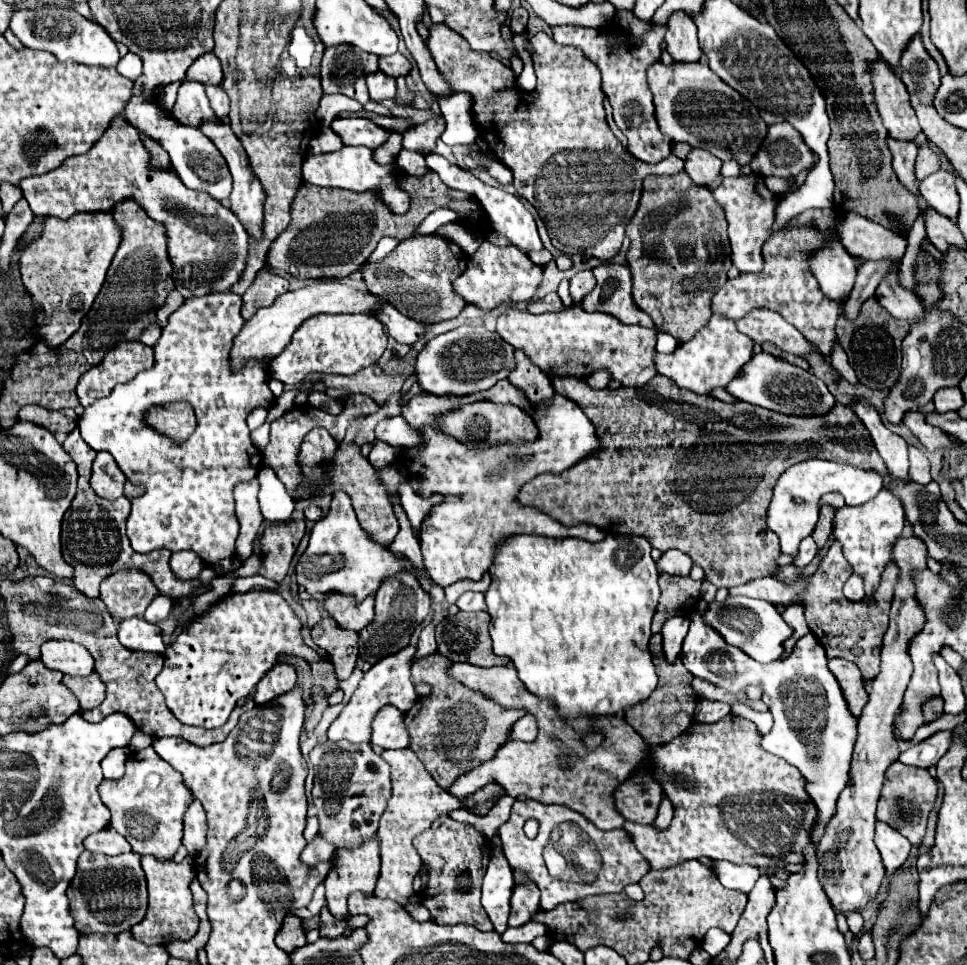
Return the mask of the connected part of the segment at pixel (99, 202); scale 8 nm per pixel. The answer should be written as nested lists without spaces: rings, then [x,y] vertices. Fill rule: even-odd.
[[[117,118],[109,124],[107,132],[97,140],[97,144],[81,156],[67,158],[61,168],[41,174],[41,176],[29,176],[21,180],[19,184],[23,198],[27,200],[29,208],[35,216],[55,216],[55,218],[71,218],[77,212],[111,212],[119,202],[123,200],[135,200],[149,218],[165,226],[167,244],[169,244],[169,260],[173,260],[173,282],[175,288],[181,292],[181,296],[203,296],[207,292],[225,292],[225,264],[235,262],[235,254],[239,252],[241,262],[245,262],[245,252],[249,246],[249,234],[245,232],[245,226],[233,216],[229,208],[225,208],[221,202],[213,200],[205,192],[189,190],[171,170],[153,168],[151,156],[147,148],[141,142],[141,136],[133,126],[129,126],[123,118]]]

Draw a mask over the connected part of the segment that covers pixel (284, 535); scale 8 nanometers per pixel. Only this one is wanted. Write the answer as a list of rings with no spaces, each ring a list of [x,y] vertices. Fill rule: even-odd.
[[[303,520],[281,522],[265,528],[263,536],[259,538],[259,550],[261,550],[259,574],[273,582],[281,582],[289,570],[291,558],[303,534],[305,534]]]

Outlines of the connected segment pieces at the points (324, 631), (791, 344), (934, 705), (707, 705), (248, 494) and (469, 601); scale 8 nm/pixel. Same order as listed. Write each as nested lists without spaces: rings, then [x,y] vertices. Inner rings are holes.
[[[325,616],[317,626],[311,628],[313,642],[325,650],[325,656],[335,666],[339,680],[349,678],[355,668],[357,636],[357,632],[341,630],[329,616]]]
[[[751,310],[747,316],[737,320],[737,328],[747,334],[755,344],[773,342],[777,348],[803,356],[813,352],[813,346],[797,332],[797,328],[789,326],[777,312],[773,310]]]
[[[933,698],[933,700],[929,700],[925,704],[925,718],[927,718],[927,722],[939,718],[941,714],[943,714],[943,700],[941,698],[937,698],[937,700]]]
[[[699,698],[697,708],[695,708],[695,720],[697,722],[717,722],[723,716],[727,716],[731,712],[729,704],[723,702],[711,702],[711,700],[703,700]]]
[[[257,478],[249,482],[241,482],[233,488],[235,504],[237,504],[237,518],[241,524],[241,532],[237,538],[237,558],[239,560],[247,560],[253,554],[253,544],[263,524],[263,514],[259,510],[257,492],[259,492]]]
[[[465,592],[459,600],[457,600],[457,608],[461,612],[481,612],[485,610],[485,598],[481,592]]]

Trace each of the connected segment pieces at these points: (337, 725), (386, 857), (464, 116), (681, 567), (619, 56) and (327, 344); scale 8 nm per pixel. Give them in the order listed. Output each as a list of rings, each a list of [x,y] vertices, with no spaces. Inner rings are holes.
[[[407,646],[401,652],[385,656],[385,660],[379,660],[369,672],[365,672],[365,676],[359,682],[349,704],[343,708],[343,712],[339,714],[339,718],[331,724],[331,728],[327,732],[331,742],[339,742],[339,740],[347,740],[347,742],[355,742],[355,744],[369,742],[369,728],[381,706],[389,704],[391,700],[399,700],[399,710],[407,712],[415,704],[417,694],[415,694],[415,688],[411,682],[411,672],[409,672],[415,652],[417,652],[417,646]]]
[[[411,748],[385,750],[381,756],[391,766],[391,798],[387,810],[381,816],[377,832],[377,836],[381,838],[381,872],[373,894],[377,898],[407,904],[413,894],[413,880],[423,864],[417,850],[413,848],[413,838],[425,832],[439,816],[461,808],[461,802],[441,786],[437,786],[437,782],[429,776]]]
[[[461,92],[461,94],[453,94],[449,98],[437,98],[437,102],[441,106],[441,116],[447,122],[445,132],[441,134],[441,140],[447,146],[475,142],[479,132],[475,128],[475,120],[469,116],[469,110],[473,104],[471,94]]]
[[[667,550],[663,552],[663,558],[657,562],[659,570],[667,574],[677,574],[677,576],[687,576],[693,568],[693,560],[681,552],[681,550]]]
[[[615,22],[607,28],[583,28],[583,26],[551,26],[553,40],[557,44],[573,44],[579,46],[589,60],[593,60],[603,76],[603,92],[613,106],[613,120],[617,128],[627,136],[627,150],[649,164],[657,164],[659,160],[671,154],[671,140],[663,132],[659,132],[653,108],[653,94],[647,86],[647,68],[653,60],[661,58],[661,44],[665,38],[665,26],[651,24],[651,28],[643,36],[633,36],[621,30]],[[615,38],[617,46],[611,46],[609,40]]]
[[[311,316],[301,324],[301,328],[295,330],[289,346],[285,346],[285,352],[281,352],[281,356],[277,356],[269,364],[269,370],[271,376],[281,380],[283,384],[301,384],[301,380],[305,380],[313,372],[353,376],[365,366],[373,366],[381,358],[385,346],[387,336],[383,332],[383,326],[363,326],[361,316]],[[333,348],[355,348],[355,356],[337,356]]]

